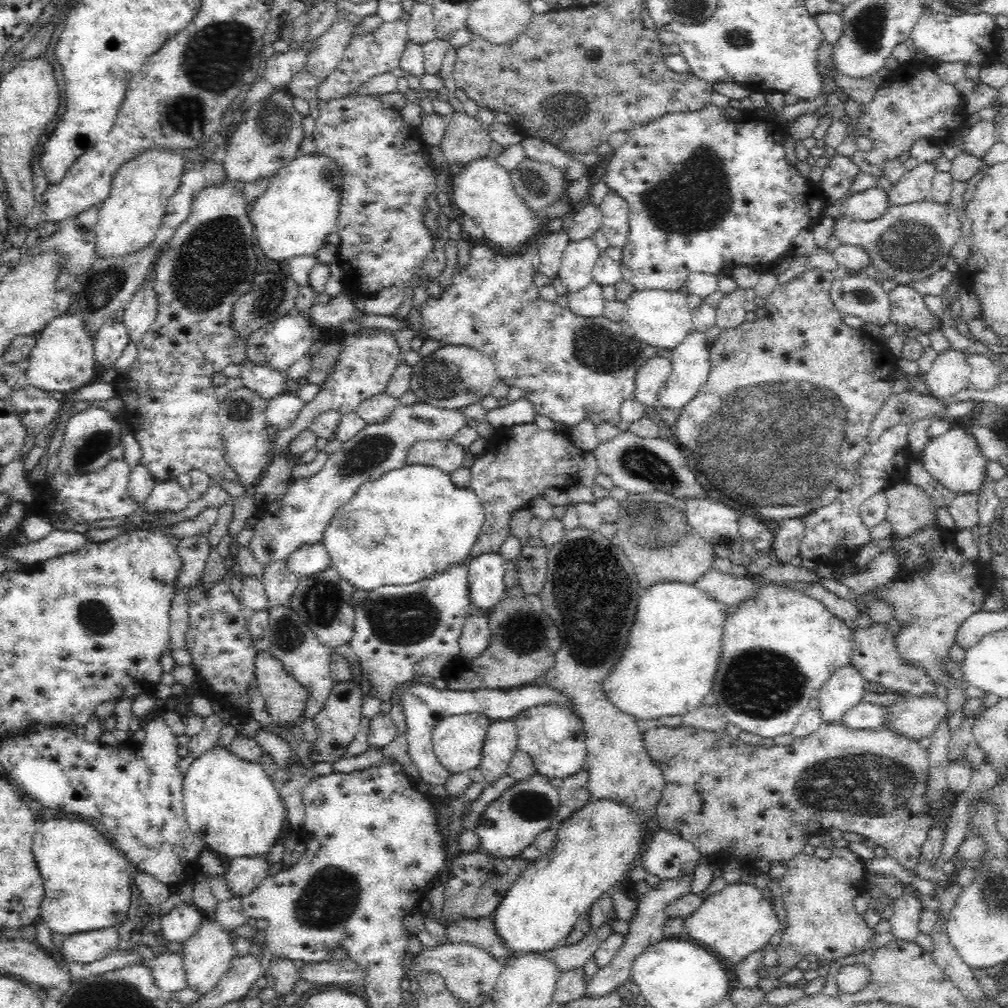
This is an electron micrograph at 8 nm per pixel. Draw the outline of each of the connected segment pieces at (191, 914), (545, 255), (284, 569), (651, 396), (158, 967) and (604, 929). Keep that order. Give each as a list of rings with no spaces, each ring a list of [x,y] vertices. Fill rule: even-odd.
[[[180,903],[162,916],[161,929],[169,942],[183,943],[200,924],[202,913],[192,903]]]
[[[565,230],[546,234],[539,246],[539,272],[554,282],[560,278],[560,266],[566,246],[570,240]]]
[[[274,562],[263,569],[263,587],[272,607],[287,606],[299,586],[299,577],[290,570],[287,563]]]
[[[659,355],[647,358],[635,372],[634,397],[644,406],[656,406],[660,387],[671,373],[671,360]]]
[[[167,951],[155,960],[149,961],[149,965],[156,975],[156,983],[160,985],[164,994],[180,992],[187,987],[188,973],[182,953]]]
[[[612,908],[607,919],[591,935],[584,937],[580,942],[573,945],[556,946],[550,950],[550,955],[556,957],[560,969],[564,971],[582,966],[595,954],[600,944],[606,942],[608,936],[616,932],[614,924],[620,921],[620,915],[616,913],[616,909]]]

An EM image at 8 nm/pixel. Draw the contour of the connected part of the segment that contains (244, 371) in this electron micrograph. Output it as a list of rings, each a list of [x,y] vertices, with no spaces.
[[[250,359],[239,365],[239,369],[244,385],[262,395],[267,401],[286,392],[288,377],[285,371]]]

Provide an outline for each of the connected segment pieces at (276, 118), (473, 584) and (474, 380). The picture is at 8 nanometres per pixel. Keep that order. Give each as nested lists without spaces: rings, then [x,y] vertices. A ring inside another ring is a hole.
[[[273,92],[249,107],[239,121],[239,130],[228,140],[224,160],[228,179],[235,185],[252,185],[276,177],[300,151],[303,141],[303,116],[293,106],[292,97],[284,92]]]
[[[499,553],[480,554],[467,562],[468,595],[472,607],[496,607],[504,596],[505,558]]]
[[[446,345],[412,365],[409,390],[416,393],[422,404],[457,410],[491,395],[498,380],[496,376],[494,363],[482,351],[469,346]]]

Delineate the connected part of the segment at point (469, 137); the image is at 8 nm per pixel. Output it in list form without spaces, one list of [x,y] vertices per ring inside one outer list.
[[[451,112],[447,121],[447,128],[439,147],[444,152],[450,164],[466,168],[470,166],[472,162],[488,157],[494,141],[491,136],[490,128],[484,126],[481,120],[472,119],[468,117],[465,112]]]

